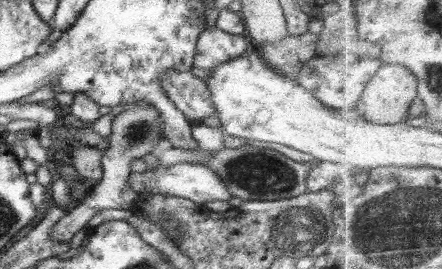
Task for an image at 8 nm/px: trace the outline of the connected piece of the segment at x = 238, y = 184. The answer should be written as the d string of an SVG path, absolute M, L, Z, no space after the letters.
M244 145L238 148L224 147L218 151L210 151L210 159L204 161L204 166L218 174L232 197L247 200L280 200L303 195L306 190L306 177L310 169L319 160L312 158L308 162L297 162L286 155L270 148L260 148Z

